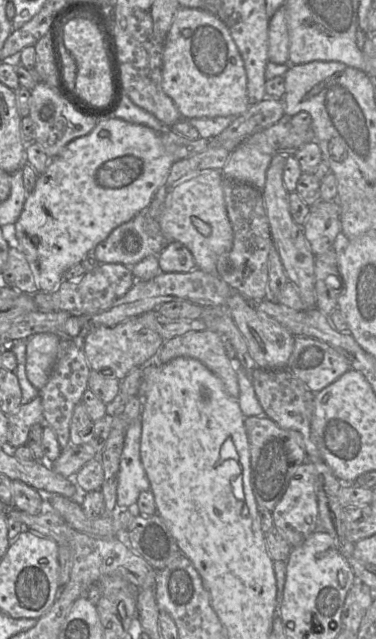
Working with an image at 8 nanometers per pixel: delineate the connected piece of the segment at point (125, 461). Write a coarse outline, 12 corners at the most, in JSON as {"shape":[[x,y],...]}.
{"shape":[[140,417],[127,427],[118,507],[135,508],[150,490],[140,458]]}

